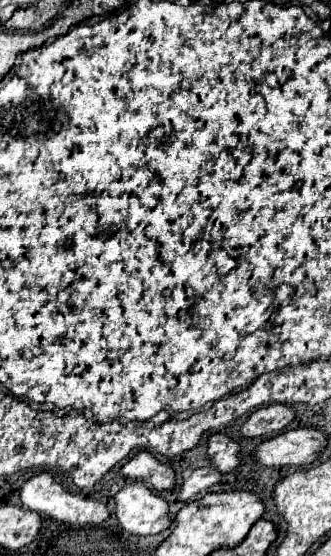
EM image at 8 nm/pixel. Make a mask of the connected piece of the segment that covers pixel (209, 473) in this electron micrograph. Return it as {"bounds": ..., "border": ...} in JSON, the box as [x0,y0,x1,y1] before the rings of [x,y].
{"bounds":[178,466,220,502],"border":[[[206,466],[206,468],[196,468],[192,472],[192,476],[188,476],[178,492],[178,500],[180,502],[188,502],[190,498],[194,498],[198,492],[206,490],[208,486],[220,482],[220,472],[214,466]]]}

